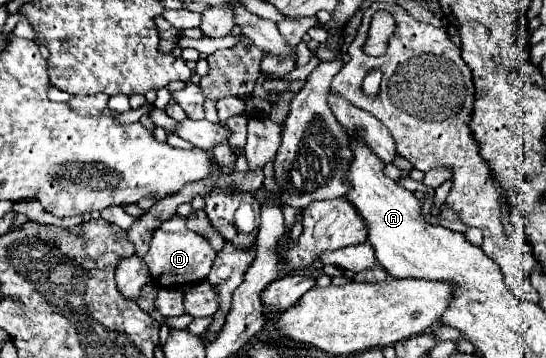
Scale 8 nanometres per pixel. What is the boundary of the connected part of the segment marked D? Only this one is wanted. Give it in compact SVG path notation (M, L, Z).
M173 216L169 220L161 222L161 226L153 232L153 236L149 240L149 252L143 260L149 266L149 272L155 280L155 284L179 286L179 284L193 284L193 282L205 280L215 256L217 256L217 252L209 246L209 242L185 226L183 216Z

